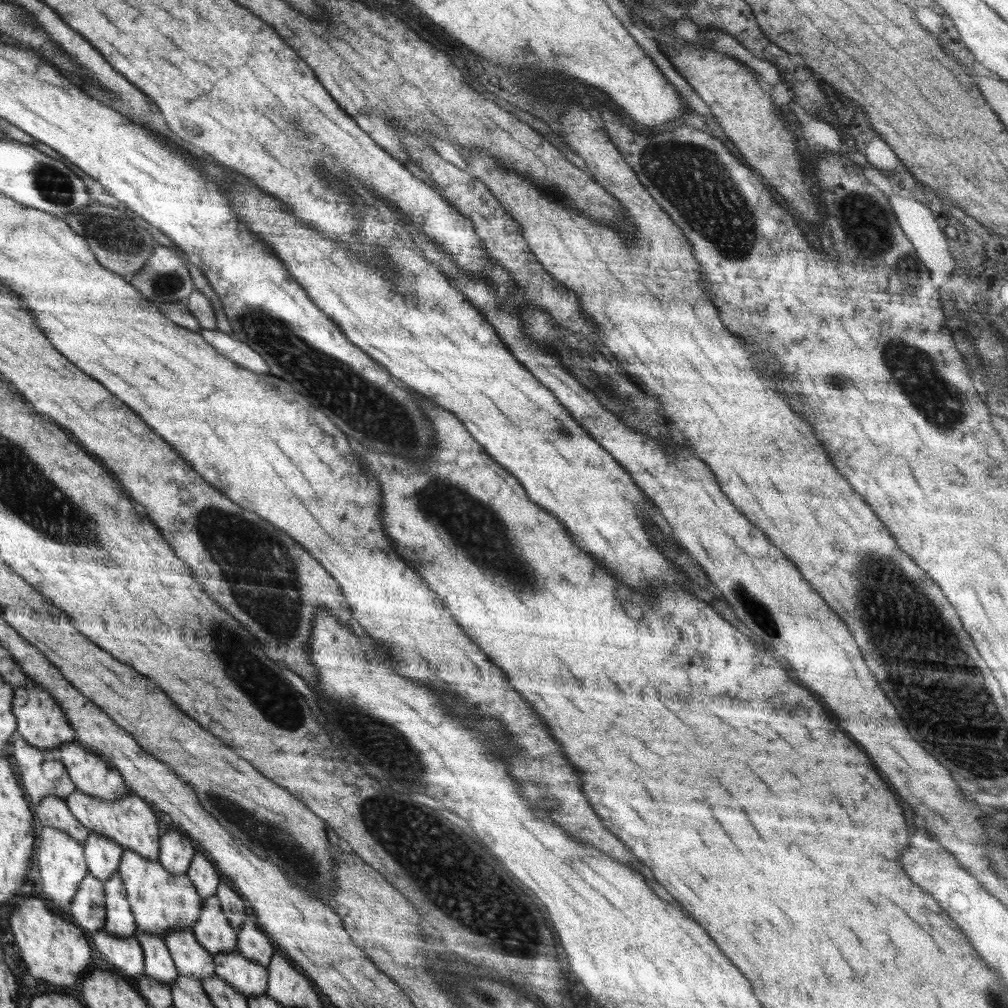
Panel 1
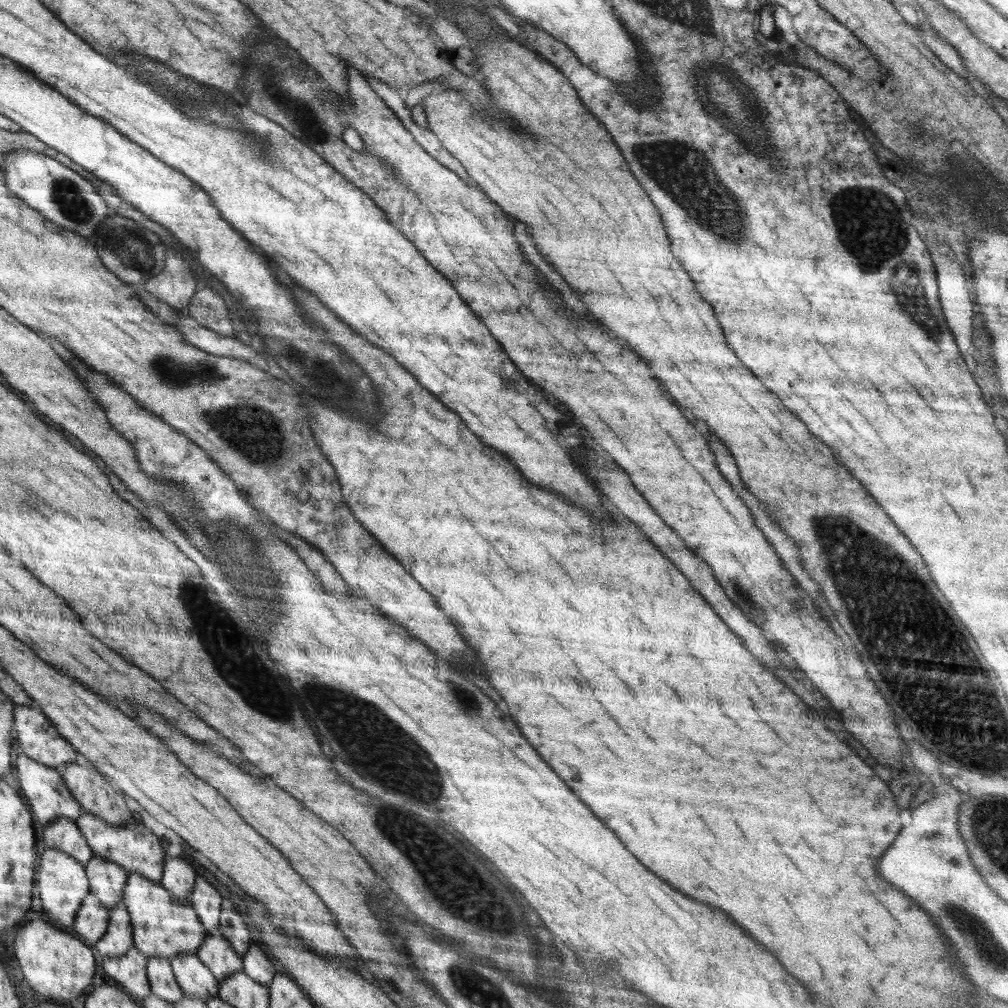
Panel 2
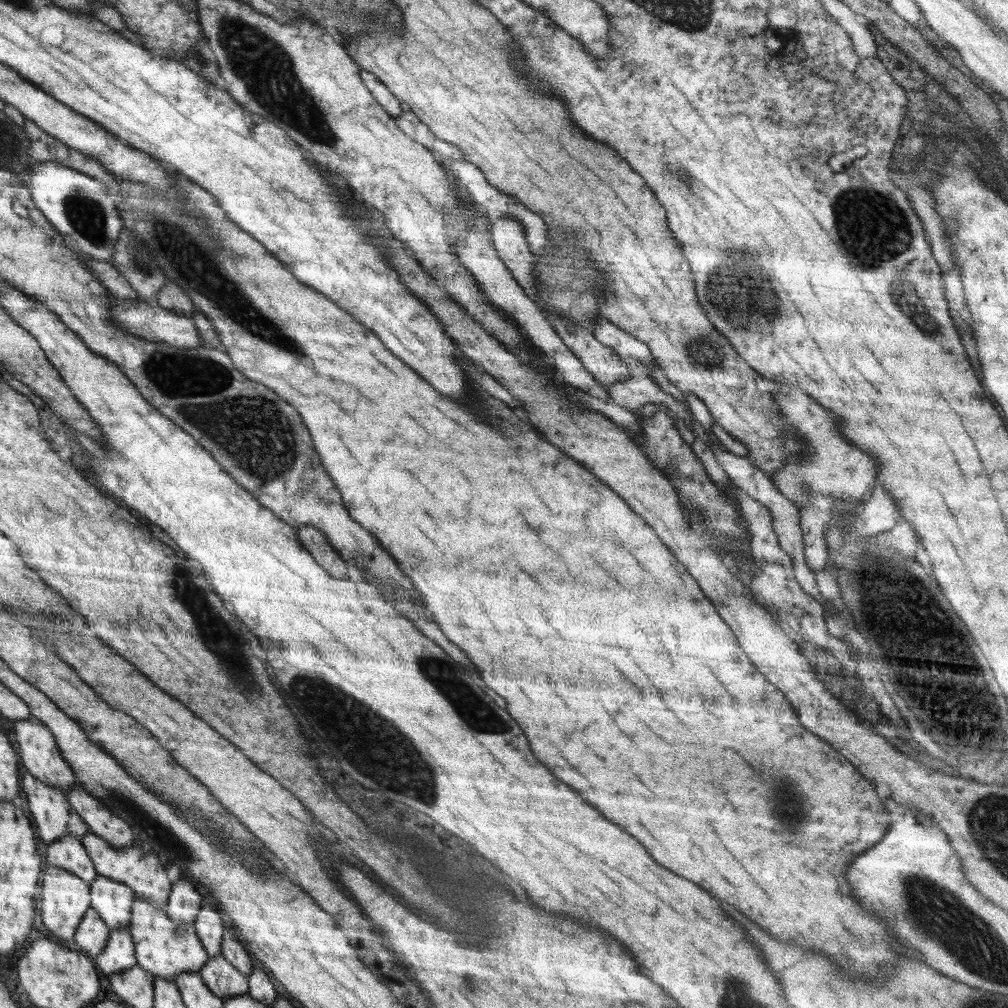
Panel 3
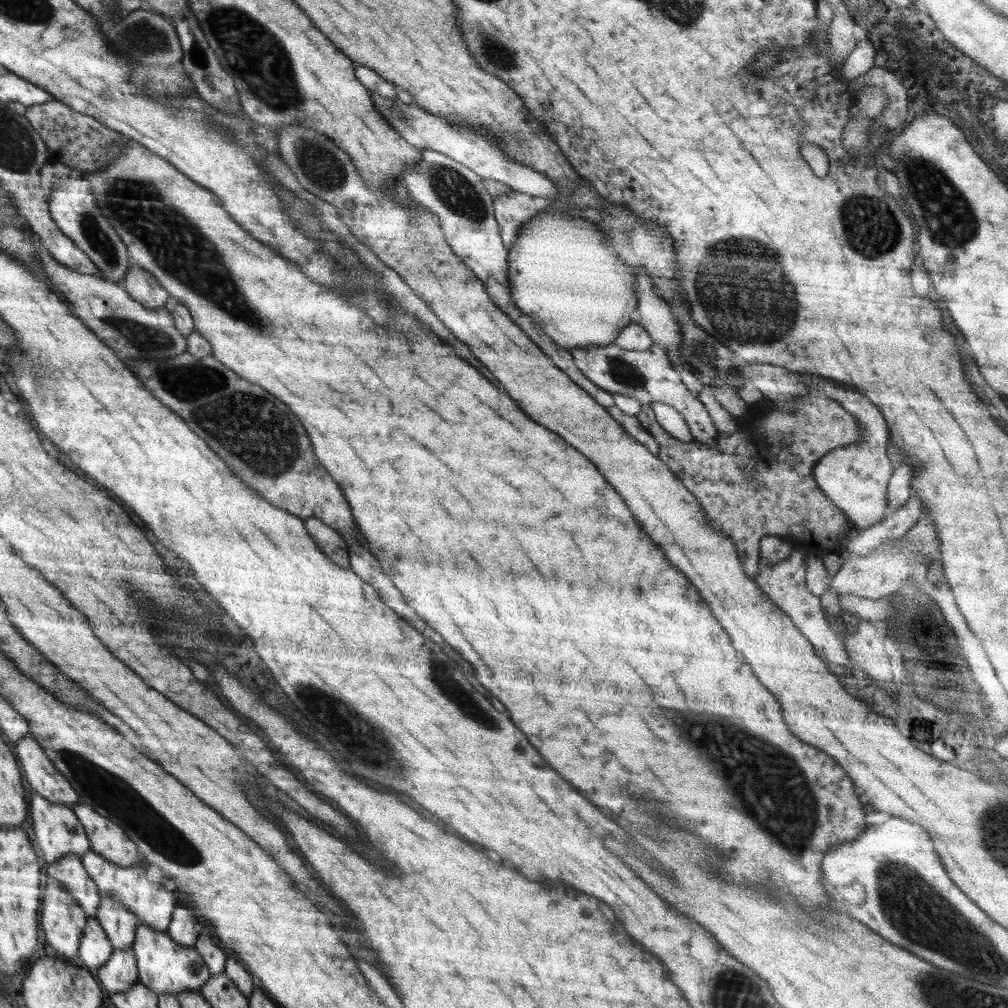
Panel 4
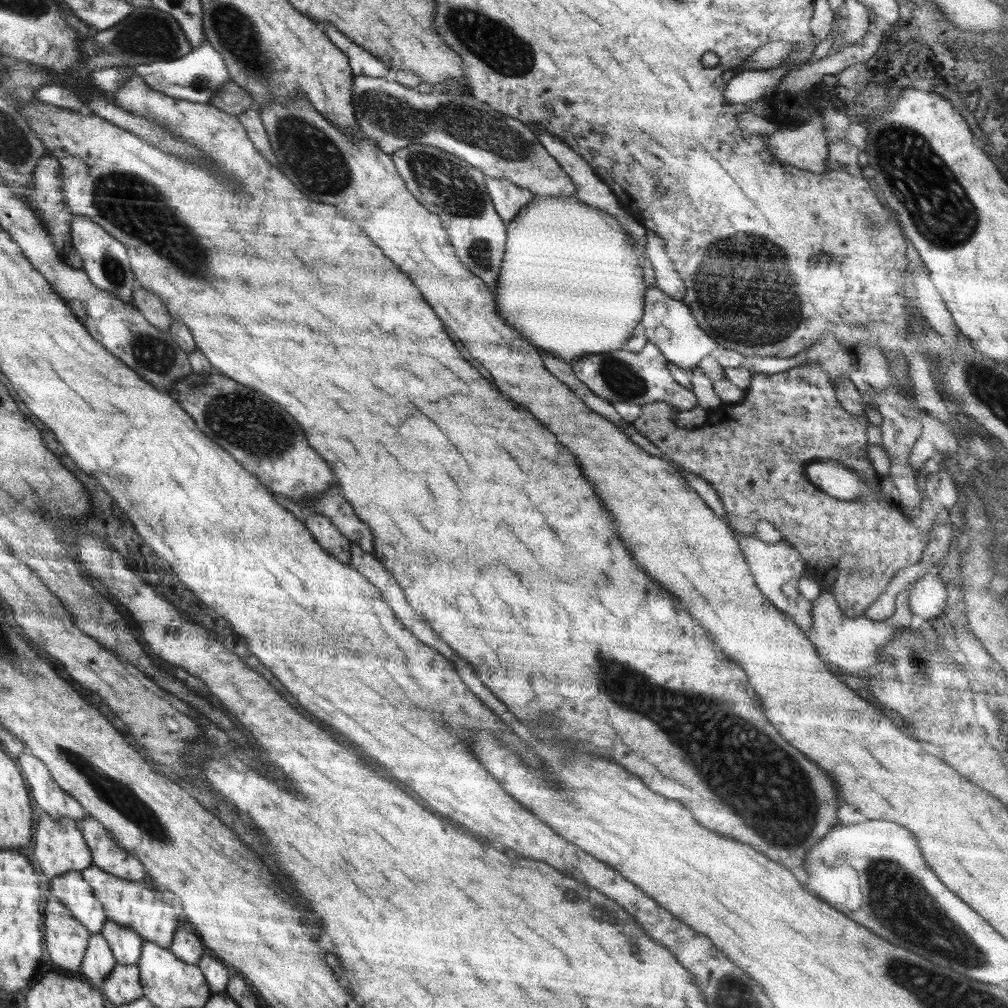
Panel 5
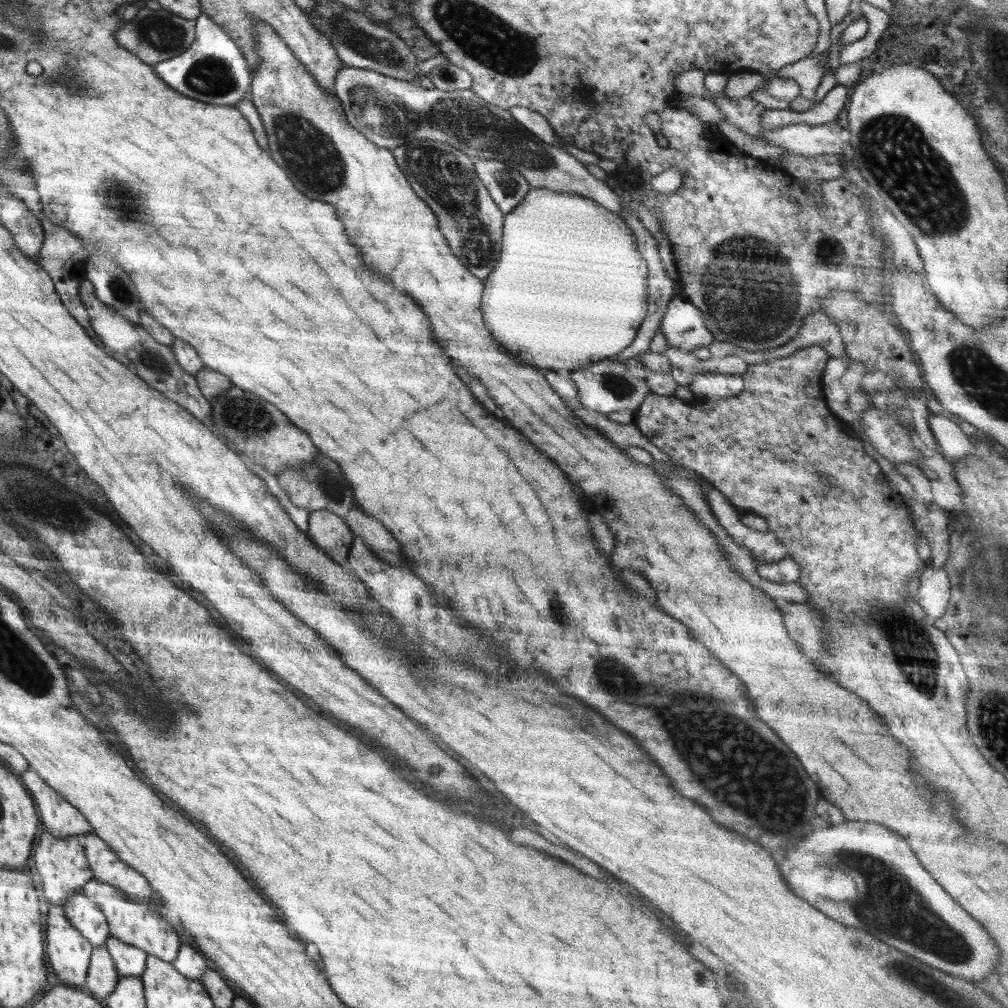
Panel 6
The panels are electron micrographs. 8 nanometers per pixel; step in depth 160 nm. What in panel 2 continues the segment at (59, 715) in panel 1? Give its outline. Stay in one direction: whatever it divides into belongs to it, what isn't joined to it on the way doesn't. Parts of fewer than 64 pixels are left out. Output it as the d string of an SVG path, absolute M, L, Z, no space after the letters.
M16 705L15 717L16 738L22 752L26 753L30 760L46 765L46 768L54 768L54 770L60 770L62 766L72 764L72 762L76 763L76 748L58 732L46 714L26 705Z

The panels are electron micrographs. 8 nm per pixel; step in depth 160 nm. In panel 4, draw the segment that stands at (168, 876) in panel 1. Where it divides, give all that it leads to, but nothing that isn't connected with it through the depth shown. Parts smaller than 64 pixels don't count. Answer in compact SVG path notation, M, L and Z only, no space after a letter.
M140 922L136 927L134 951L139 980L158 996L174 995L179 992L198 992L210 978L211 973L200 952L195 947L182 946L168 932L160 932Z

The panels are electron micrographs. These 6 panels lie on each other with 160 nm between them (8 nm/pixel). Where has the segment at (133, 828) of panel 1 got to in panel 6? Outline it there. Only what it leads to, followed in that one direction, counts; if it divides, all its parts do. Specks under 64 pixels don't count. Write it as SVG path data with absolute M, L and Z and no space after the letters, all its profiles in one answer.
M98 879L88 880L81 889L85 892L84 896L90 898L104 913L110 934L114 936L114 938L126 944L140 947L149 955L160 957L169 963L179 954L181 944L180 940L178 940L178 934L172 930L172 926L170 926L170 923L166 922L166 920L156 918L158 914L152 912L152 910L148 910L148 906L130 900L130 898L124 896L124 892L119 888L104 881L99 881Z

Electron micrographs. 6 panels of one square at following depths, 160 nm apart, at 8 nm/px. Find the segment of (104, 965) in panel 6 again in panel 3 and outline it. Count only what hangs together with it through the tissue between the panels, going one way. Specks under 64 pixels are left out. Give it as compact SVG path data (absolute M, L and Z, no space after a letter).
M92 907L87 911L88 916L83 916L84 924L79 924L80 932L75 932L74 938L78 948L98 957L107 945L111 930Z

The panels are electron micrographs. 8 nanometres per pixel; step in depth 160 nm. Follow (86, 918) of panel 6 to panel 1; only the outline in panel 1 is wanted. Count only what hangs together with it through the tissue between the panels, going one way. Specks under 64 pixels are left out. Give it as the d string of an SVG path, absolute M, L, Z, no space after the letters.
M46 796L34 807L36 818L41 823L40 828L48 826L48 828L62 830L64 834L74 837L80 844L85 845L85 840L90 834L70 812L65 800L60 800L56 796Z

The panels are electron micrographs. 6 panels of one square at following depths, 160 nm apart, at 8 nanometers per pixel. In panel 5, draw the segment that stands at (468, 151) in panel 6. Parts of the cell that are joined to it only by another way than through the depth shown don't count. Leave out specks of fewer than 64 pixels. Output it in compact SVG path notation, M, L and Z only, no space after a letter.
M352 76L352 104L356 120L366 138L372 140L386 154L392 154L411 144L426 144L461 158L464 163L482 171L484 176L505 178L520 188L527 188L534 195L569 197L575 194L576 185L558 161L542 146L532 128L512 116L494 110L470 94L454 94L444 91L418 93L414 88L403 86L385 78Z

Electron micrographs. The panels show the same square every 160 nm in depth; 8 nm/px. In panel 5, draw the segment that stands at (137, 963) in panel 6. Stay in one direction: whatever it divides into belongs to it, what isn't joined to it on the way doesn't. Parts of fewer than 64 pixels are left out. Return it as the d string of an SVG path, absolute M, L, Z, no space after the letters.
M108 918L100 933L107 940L117 964L137 966L137 960L140 958L144 942L137 932Z

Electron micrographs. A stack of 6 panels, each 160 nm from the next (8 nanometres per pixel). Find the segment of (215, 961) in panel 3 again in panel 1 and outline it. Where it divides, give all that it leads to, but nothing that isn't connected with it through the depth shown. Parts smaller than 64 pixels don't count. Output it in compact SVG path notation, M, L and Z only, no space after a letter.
M210 896L210 898L206 898L206 902L202 902L202 907L199 910L199 919L193 926L193 930L199 943L213 958L218 953L232 952L237 949L237 932L224 916L217 896Z

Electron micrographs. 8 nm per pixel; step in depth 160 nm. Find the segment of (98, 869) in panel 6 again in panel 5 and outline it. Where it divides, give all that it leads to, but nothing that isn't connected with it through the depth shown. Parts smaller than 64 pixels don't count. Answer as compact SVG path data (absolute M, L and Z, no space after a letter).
M87 816L78 822L83 837L86 838L91 849L94 864L124 880L143 879L146 868L139 858L132 856L124 847L121 847L98 821L94 817Z

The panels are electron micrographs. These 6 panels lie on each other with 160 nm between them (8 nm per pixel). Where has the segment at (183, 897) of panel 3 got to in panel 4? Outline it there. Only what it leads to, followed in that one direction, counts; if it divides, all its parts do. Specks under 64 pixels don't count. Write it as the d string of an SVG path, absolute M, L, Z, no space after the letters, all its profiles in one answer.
M176 906L167 932L182 946L194 947L196 939L205 926L206 924L200 921L197 914L196 918L194 918L194 914L186 906Z

